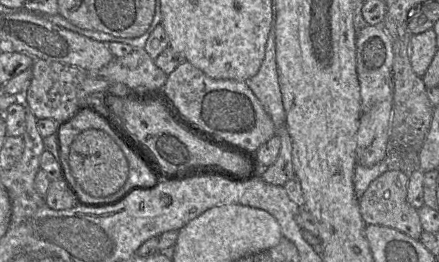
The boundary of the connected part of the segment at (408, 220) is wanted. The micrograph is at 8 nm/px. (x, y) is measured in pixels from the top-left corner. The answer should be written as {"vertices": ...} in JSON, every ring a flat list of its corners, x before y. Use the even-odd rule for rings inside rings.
{"vertices":[[399,170,383,173,370,183,359,199,360,214,366,225,385,226,399,230,411,238,420,240,423,232,418,210,407,202,407,185,409,175]]}

